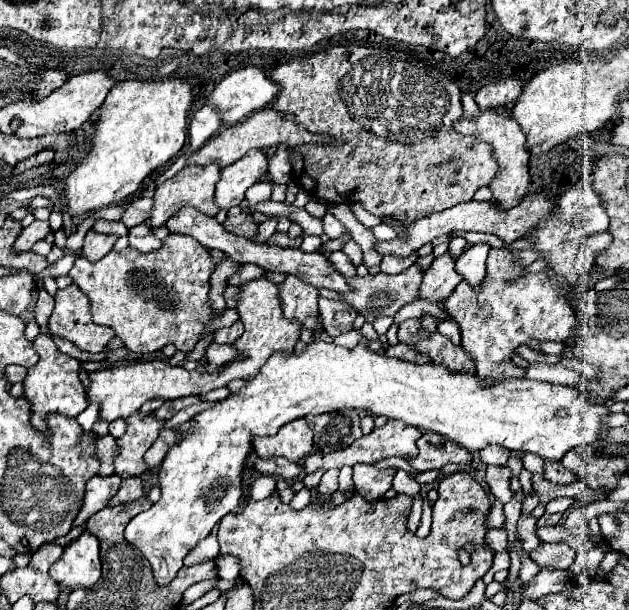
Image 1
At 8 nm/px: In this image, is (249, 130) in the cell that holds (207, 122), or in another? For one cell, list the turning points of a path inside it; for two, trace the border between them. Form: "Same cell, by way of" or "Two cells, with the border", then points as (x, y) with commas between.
Two cells, with the border (191, 152), (202, 148), (215, 134), (218, 134), (218, 131), (223, 126)

